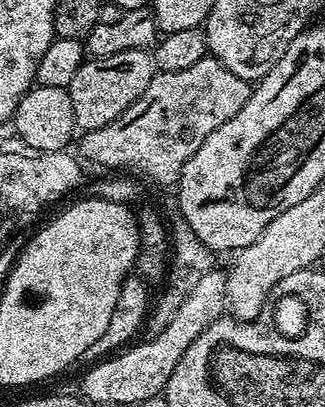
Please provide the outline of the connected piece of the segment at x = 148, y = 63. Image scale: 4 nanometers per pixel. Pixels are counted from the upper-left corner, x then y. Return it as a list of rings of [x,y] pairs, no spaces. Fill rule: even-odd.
[[[145,49],[108,53],[105,57],[86,60],[69,86],[76,126],[86,131],[113,123],[147,90],[152,76],[153,57]]]

